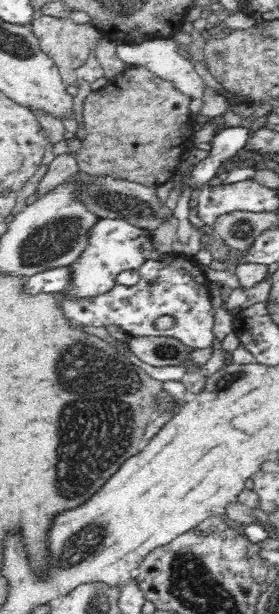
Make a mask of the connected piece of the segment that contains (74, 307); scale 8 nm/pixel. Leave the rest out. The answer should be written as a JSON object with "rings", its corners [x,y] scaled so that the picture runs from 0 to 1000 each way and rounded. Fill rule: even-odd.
{"rings":[[[613,414],[577,415],[577,422],[541,420],[513,427],[491,438],[502,456],[480,466],[419,463],[384,477],[355,480],[319,480],[319,484],[219,482],[219,498],[233,515],[297,531],[384,533],[384,529],[419,529],[448,536],[484,549],[520,547],[591,547],[631,549],[663,557],[692,568],[720,568],[756,564],[767,550],[771,507],[753,479],[753,463],[760,461],[728,441],[728,430],[713,428],[699,415]],[[584,513],[627,516],[627,529],[595,539],[556,536],[556,523]]]}

